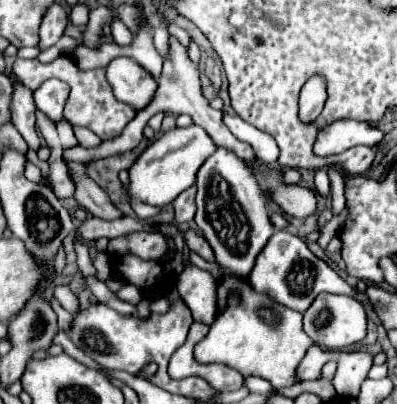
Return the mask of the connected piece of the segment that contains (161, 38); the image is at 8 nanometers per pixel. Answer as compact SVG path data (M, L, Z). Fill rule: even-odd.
M165 26L155 28L155 48L161 52L161 56L167 56L167 40L169 40L169 32Z

